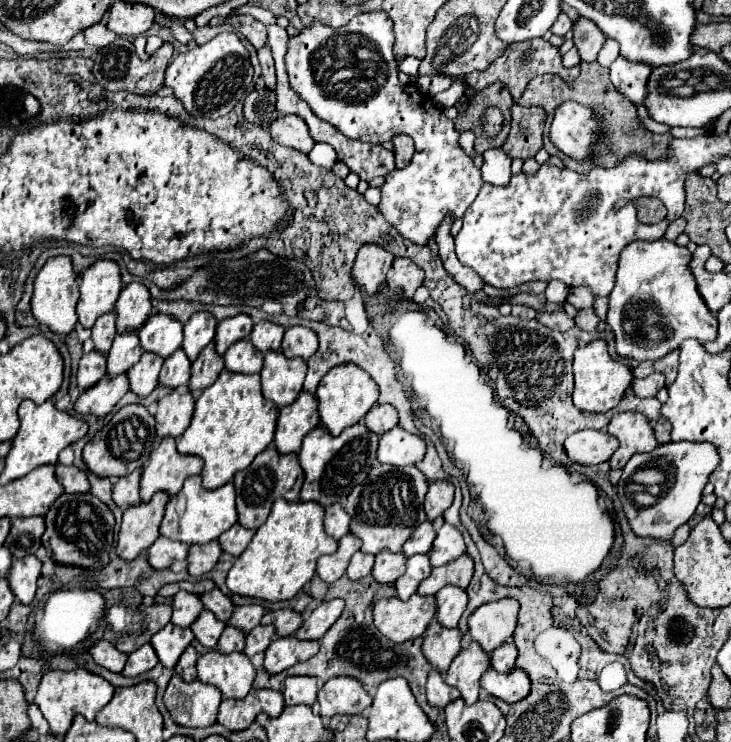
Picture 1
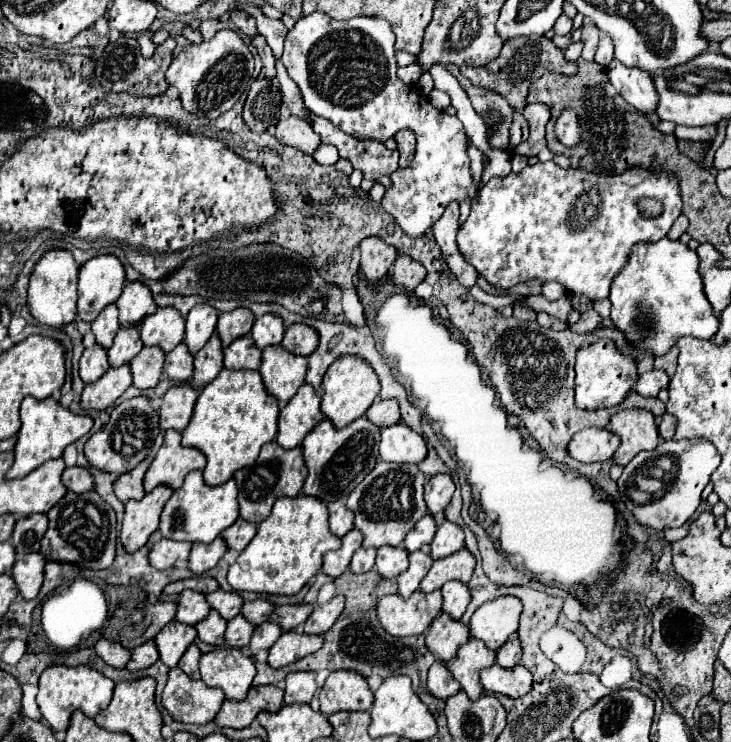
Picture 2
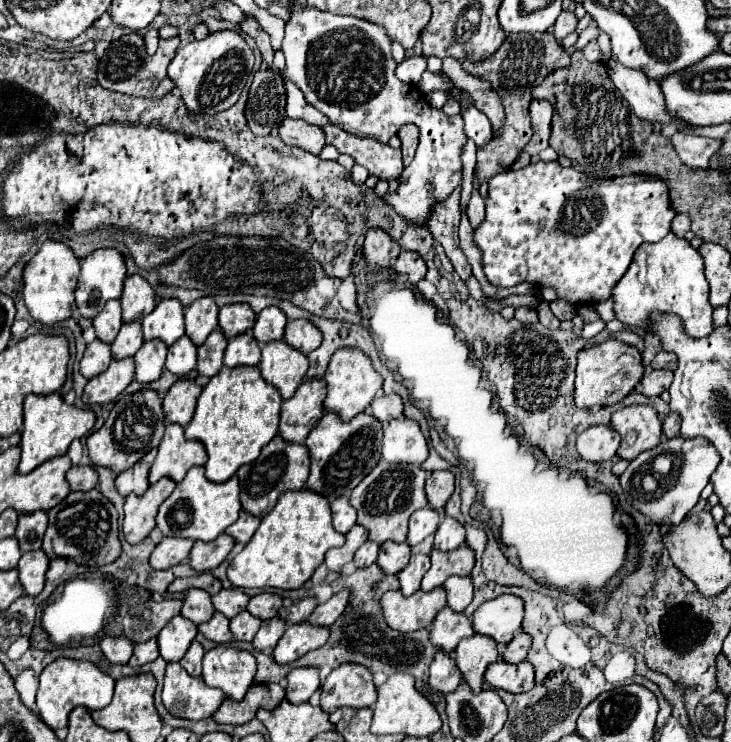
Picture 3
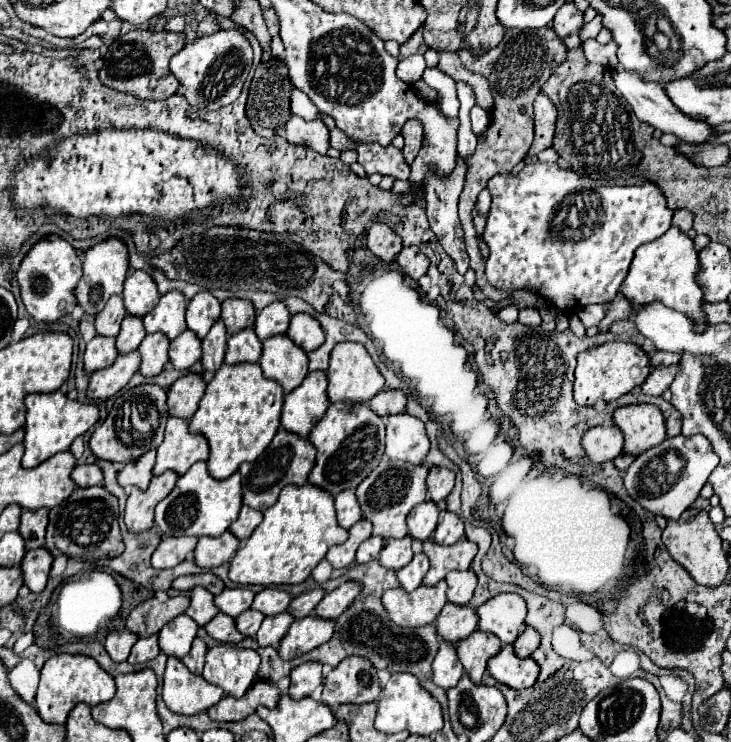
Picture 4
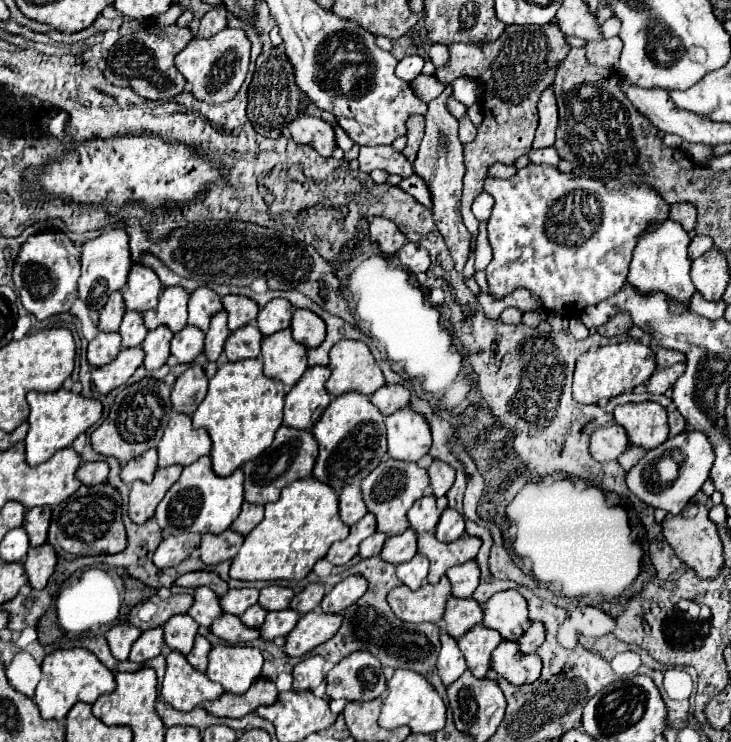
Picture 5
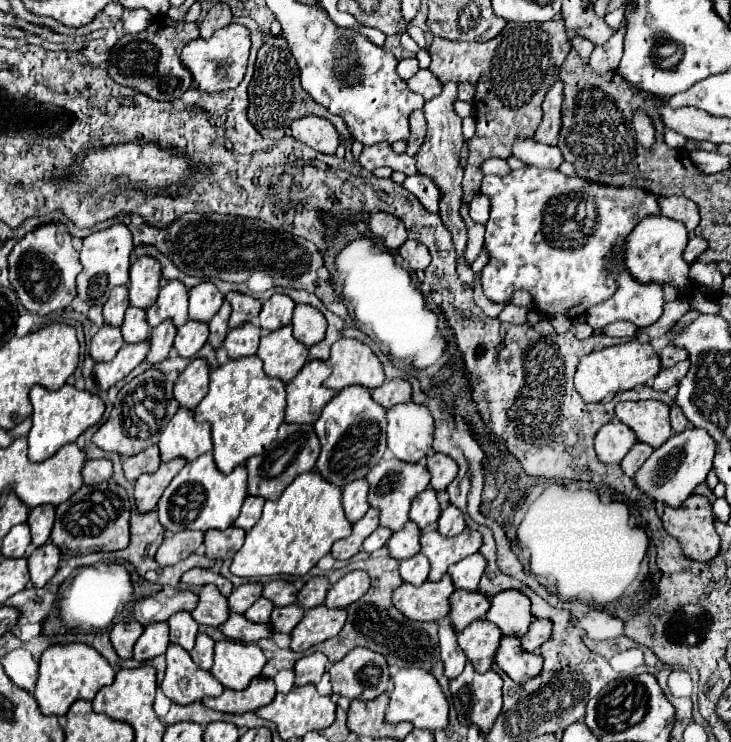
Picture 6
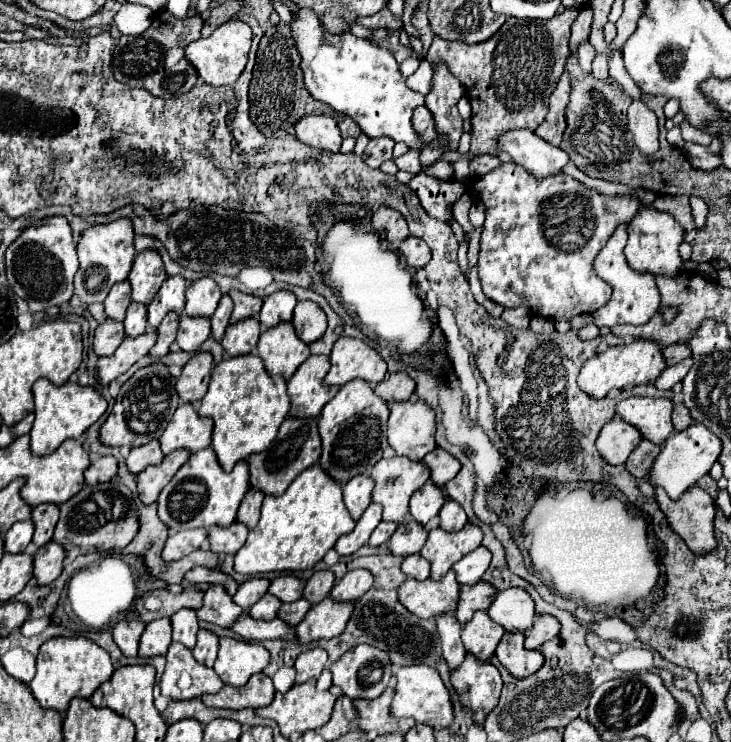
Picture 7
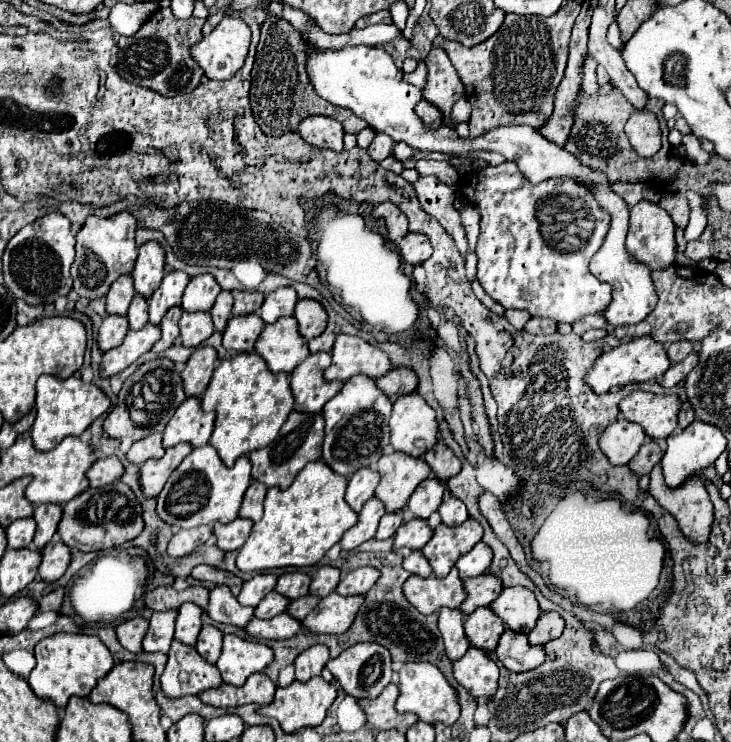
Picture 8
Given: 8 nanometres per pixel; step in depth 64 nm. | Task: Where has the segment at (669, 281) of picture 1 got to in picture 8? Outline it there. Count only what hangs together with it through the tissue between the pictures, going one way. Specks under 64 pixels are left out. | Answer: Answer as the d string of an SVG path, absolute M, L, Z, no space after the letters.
M640 200L634 208L630 208L630 228L628 228L626 248L634 256L634 260L646 264L650 270L674 264L676 242L674 242L674 222L670 214L656 202Z

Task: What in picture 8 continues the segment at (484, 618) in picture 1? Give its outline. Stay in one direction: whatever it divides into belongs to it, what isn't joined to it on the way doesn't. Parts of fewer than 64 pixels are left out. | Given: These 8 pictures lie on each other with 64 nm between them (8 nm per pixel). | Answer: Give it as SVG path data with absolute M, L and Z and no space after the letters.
M524 586L504 588L490 606L510 630L530 632L540 616L540 606L532 590Z

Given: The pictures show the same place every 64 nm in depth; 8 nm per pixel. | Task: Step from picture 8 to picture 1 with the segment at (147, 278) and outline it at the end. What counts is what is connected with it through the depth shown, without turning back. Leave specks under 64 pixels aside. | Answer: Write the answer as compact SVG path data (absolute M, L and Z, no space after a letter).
M132 282L124 286L116 302L118 332L138 330L144 324L144 320L148 320L150 314L152 314L152 300L148 288L140 282Z

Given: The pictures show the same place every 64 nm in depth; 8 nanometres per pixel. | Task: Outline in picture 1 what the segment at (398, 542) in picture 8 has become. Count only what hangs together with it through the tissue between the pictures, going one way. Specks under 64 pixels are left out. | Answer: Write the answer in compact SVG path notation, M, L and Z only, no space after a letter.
M382 550L376 554L372 576L382 584L392 584L396 578L400 578L406 572L406 560L408 558L402 552Z

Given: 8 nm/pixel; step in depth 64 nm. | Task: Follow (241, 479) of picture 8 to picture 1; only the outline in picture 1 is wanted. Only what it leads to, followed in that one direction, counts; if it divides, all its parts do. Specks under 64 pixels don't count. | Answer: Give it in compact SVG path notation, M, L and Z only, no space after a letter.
M190 476L180 494L172 496L166 504L166 514L160 524L160 534L170 538L170 540L180 540L186 544L208 544L216 540L222 532L226 532L230 526L236 524L238 514L236 514L236 494L234 494L234 484L228 482L216 490L206 490L202 488L200 476Z

